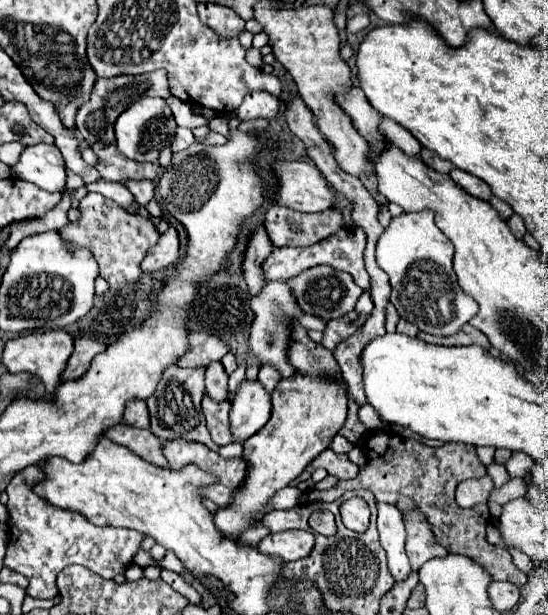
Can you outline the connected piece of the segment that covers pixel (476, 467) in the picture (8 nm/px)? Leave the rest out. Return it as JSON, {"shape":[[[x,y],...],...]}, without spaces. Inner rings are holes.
{"shape":[[[372,433],[366,439],[368,445],[368,469],[360,471],[360,475],[352,481],[340,481],[330,491],[316,491],[312,489],[306,493],[306,501],[334,501],[348,489],[368,489],[374,493],[378,501],[386,501],[396,505],[400,495],[408,495],[420,507],[420,511],[430,521],[438,543],[442,543],[450,553],[460,553],[470,559],[476,559],[494,581],[510,581],[522,587],[528,581],[528,575],[520,571],[510,553],[502,547],[494,547],[486,539],[486,525],[488,525],[488,505],[476,505],[470,509],[462,509],[456,499],[454,491],[460,481],[482,477],[486,475],[486,465],[478,459],[476,449],[468,445],[448,443],[442,447],[428,447],[412,439],[400,439],[398,435],[390,433]]]}

